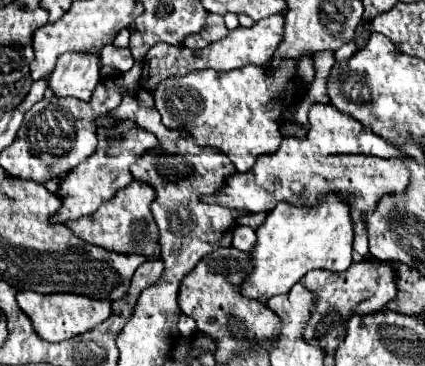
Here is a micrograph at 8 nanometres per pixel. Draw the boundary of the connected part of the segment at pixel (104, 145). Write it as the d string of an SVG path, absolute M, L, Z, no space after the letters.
M114 123L112 127L98 127L98 147L94 155L72 169L60 183L58 197L62 199L62 207L52 217L52 223L66 223L70 219L80 219L94 213L102 203L106 203L106 199L112 199L116 191L134 181L130 165L136 163L144 155L144 151L152 151L154 147L158 147L156 135L142 131L142 127L134 127L134 123Z

